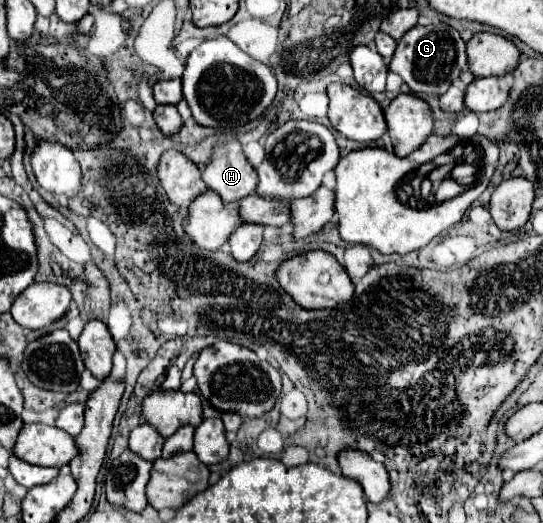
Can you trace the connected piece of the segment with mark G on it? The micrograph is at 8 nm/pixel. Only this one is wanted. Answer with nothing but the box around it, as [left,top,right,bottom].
[389,22,467,94]

